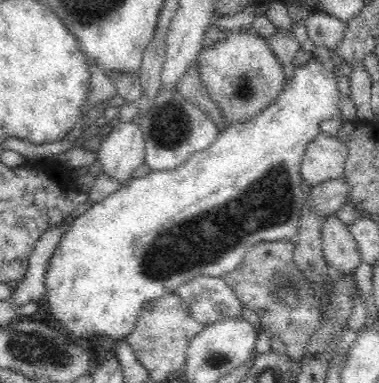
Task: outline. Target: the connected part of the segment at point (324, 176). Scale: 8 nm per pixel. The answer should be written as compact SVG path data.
M322 131L308 144L301 164L302 181L316 187L344 177L349 150L337 136Z

